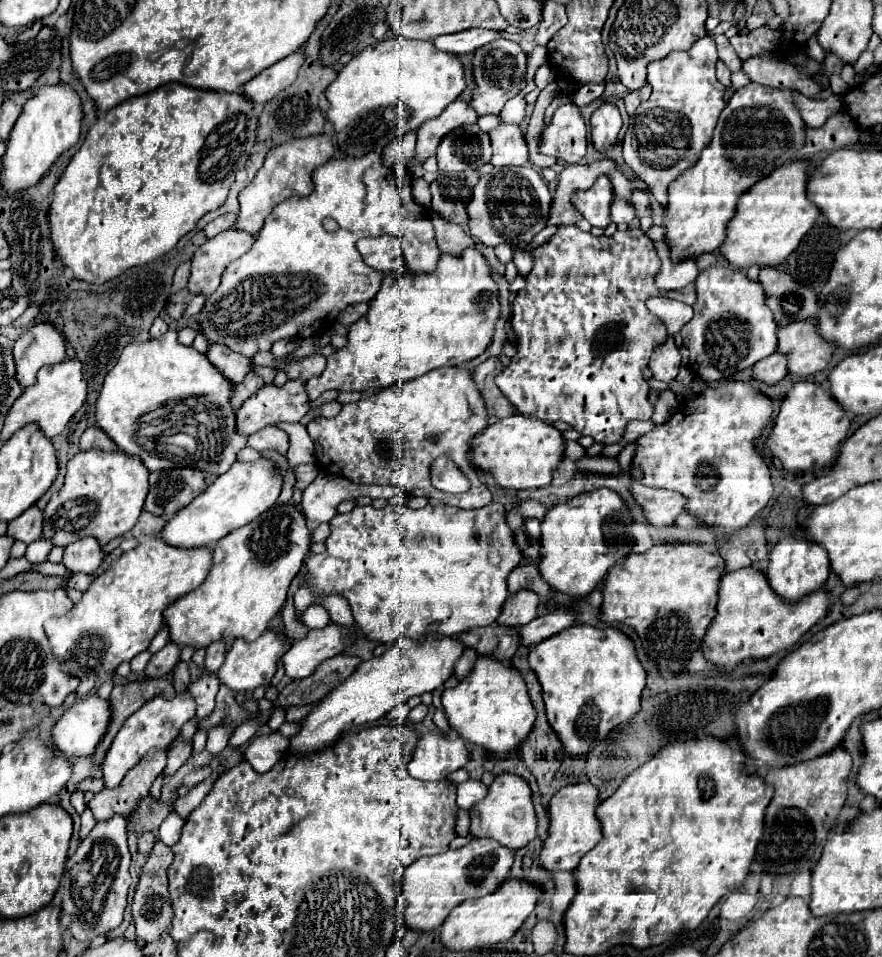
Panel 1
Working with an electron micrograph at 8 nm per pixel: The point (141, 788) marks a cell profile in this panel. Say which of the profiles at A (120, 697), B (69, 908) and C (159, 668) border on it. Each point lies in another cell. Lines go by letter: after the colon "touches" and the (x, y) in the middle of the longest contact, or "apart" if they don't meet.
A: apart
B: touches (112, 816)
C: apart

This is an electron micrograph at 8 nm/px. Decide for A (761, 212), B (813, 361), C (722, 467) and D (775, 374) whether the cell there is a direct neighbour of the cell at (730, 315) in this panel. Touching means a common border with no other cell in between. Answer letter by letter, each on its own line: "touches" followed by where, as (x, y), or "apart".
A: touches (734, 266)
B: touches (777, 337)
C: touches (720, 381)
D: touches (764, 358)

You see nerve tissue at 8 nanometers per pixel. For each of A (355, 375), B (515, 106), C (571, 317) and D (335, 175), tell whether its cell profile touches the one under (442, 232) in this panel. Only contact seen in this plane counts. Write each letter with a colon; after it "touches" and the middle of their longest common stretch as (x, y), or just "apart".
A: touches (460, 252)
B: apart
C: apart
D: touches (433, 231)

